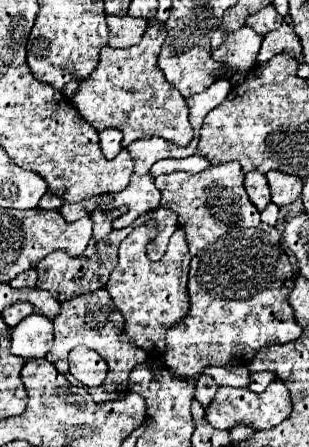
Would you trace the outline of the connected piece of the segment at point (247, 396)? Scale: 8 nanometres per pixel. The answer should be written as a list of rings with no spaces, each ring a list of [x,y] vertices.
[[[275,379],[267,389],[256,394],[247,388],[219,387],[215,401],[209,405],[205,417],[207,421],[215,427],[215,429],[233,429],[235,425],[253,425],[253,429],[271,429],[275,425],[279,425],[281,421],[285,421],[291,415],[292,402],[289,390],[286,385]]]

